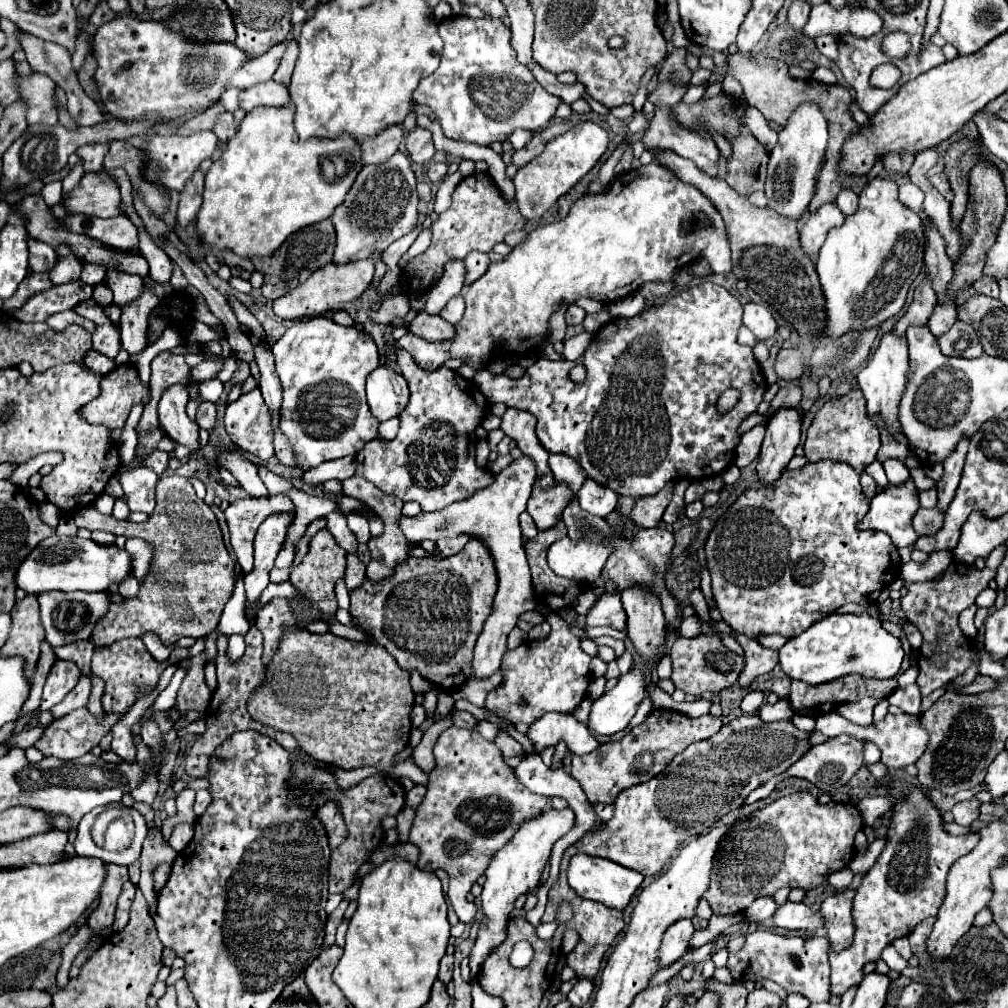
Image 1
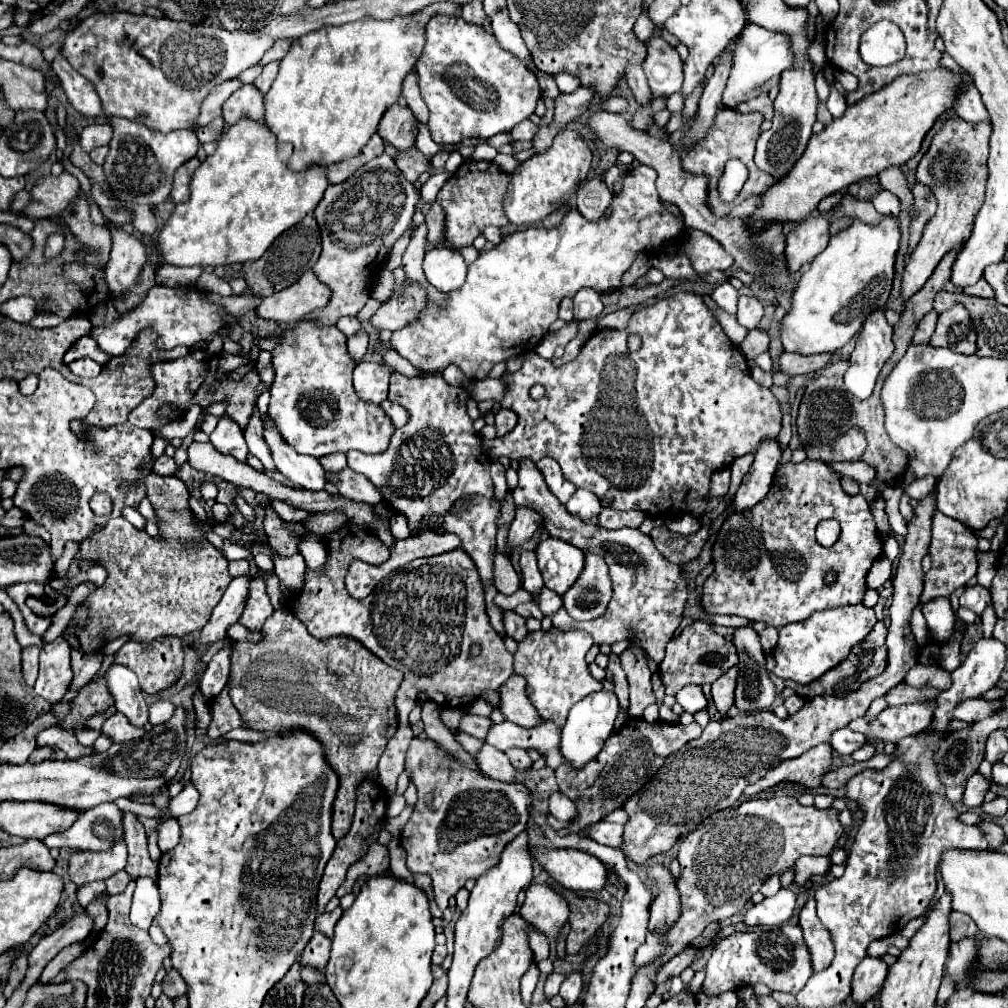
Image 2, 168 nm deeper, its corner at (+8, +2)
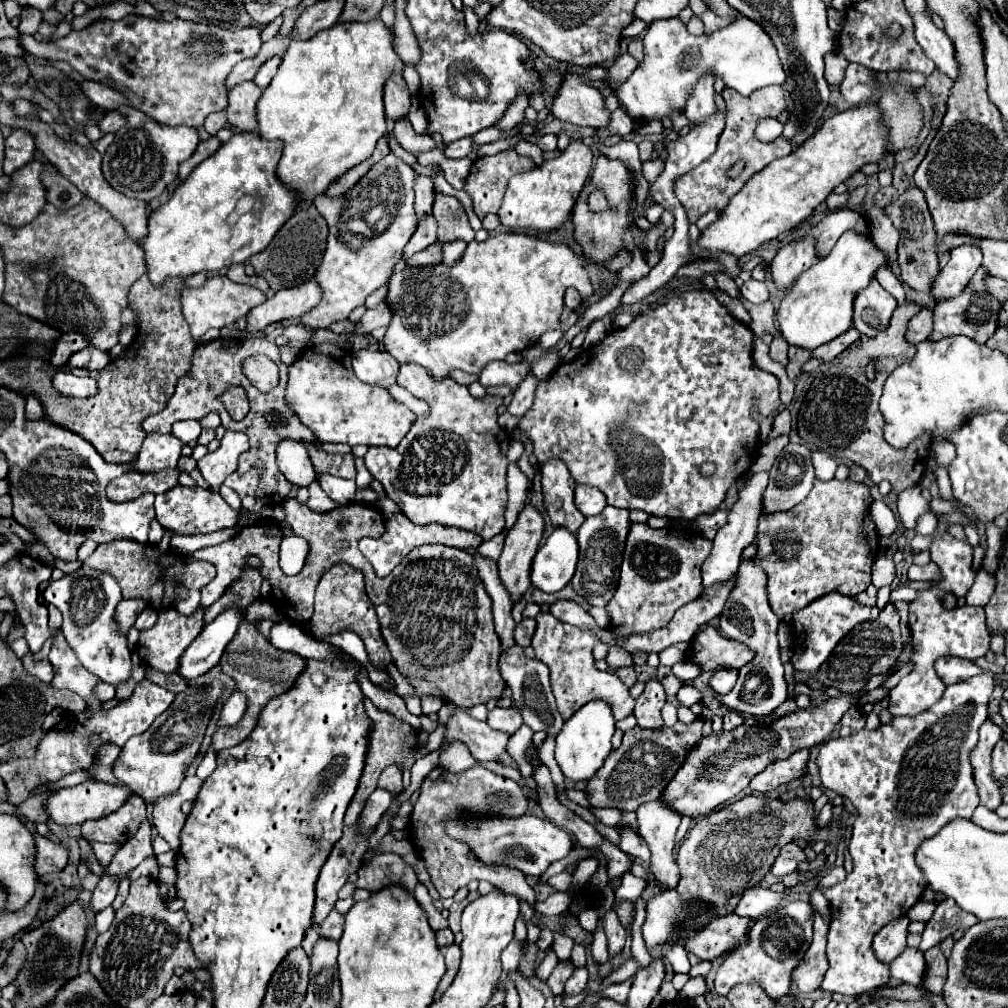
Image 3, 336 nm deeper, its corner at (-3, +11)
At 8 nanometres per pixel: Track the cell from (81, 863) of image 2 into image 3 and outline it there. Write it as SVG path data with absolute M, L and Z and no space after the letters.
M130 795L128 801L116 809L114 813L82 823L82 837L88 841L104 841L104 843L120 843L124 845L146 819L146 803L138 795Z

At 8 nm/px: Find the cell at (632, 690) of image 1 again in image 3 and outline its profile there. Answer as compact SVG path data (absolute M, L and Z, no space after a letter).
M592 699L584 707L580 707L566 723L560 735L556 737L556 761L564 773L564 777L572 781L590 779L604 763L608 753L612 751L612 735L616 731L616 719L612 715L612 707L602 699Z

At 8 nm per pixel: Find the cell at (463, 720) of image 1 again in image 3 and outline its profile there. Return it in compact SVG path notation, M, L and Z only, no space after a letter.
M496 707L492 711L488 711L488 725L492 729L498 729L498 731L506 731L506 733L514 733L516 727L522 725L522 715L518 713L516 707L508 707L508 709L502 709L502 707Z

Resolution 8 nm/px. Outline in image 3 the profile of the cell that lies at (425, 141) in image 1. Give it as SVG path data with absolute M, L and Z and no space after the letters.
M392 75L384 85L384 107L388 109L388 117L392 121L400 121L408 117L410 111L410 91L402 75Z

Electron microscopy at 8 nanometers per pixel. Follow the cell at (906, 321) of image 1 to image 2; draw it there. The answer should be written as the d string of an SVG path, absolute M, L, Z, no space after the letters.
M953 116L943 122L941 130L933 136L929 150L921 158L917 172L915 172L915 180L917 180L917 184L931 188L931 192L937 198L937 212L927 222L927 226L923 230L923 238L917 244L917 248L913 250L913 254L905 266L903 290L901 290L903 302L909 300L909 296L913 292L923 288L923 284L933 274L933 270L937 268L939 260L945 254L961 248L961 244L967 240L967 236L973 228L973 220L975 220L975 216L983 204L983 196L985 196L985 182L989 176L989 168L987 168L989 136L991 136L989 122L973 124L973 122L961 120L959 116Z

